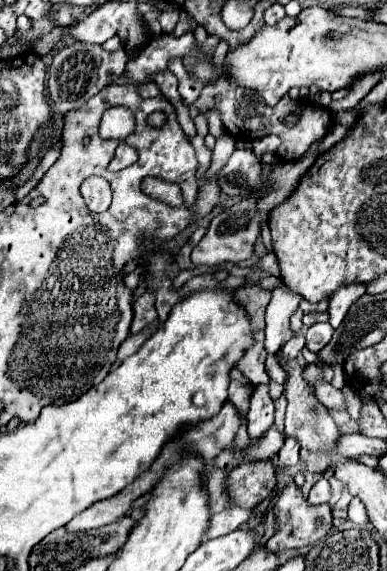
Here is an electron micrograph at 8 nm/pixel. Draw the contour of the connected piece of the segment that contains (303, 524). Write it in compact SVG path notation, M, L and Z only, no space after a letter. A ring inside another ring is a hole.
M290 483L282 489L282 493L278 495L278 499L274 501L272 513L276 515L276 533L268 539L266 547L270 551L286 551L286 549L298 549L298 547L306 547L312 543L322 541L330 529L332 529L332 507L330 505L320 505L320 507L312 507L306 497L302 495L302 491L296 487L296 483ZM322 517L324 525L316 527L316 519Z

